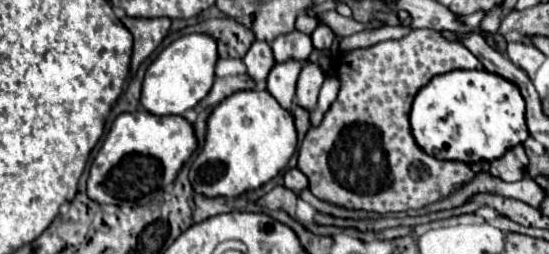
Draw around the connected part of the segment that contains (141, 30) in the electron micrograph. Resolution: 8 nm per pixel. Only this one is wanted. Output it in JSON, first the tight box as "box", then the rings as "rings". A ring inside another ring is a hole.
{"box":[120,17,171,73],"rings":[[[120,17],[120,21],[130,29],[134,35],[134,53],[132,53],[132,73],[136,73],[138,65],[162,43],[171,20],[167,17],[158,19],[144,19],[144,17]]]}

